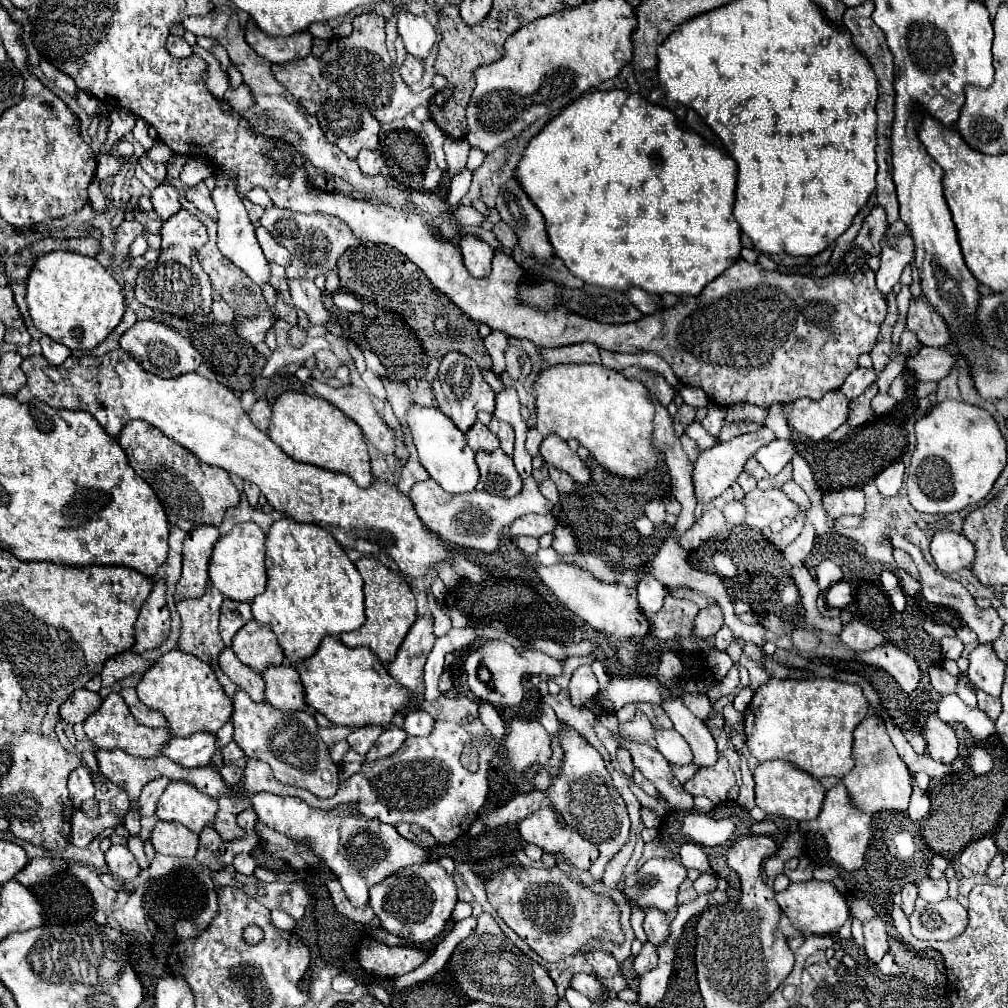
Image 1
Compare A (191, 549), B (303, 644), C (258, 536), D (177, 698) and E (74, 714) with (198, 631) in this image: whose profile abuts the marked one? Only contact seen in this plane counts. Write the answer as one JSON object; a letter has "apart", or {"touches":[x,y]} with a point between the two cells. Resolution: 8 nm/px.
{"A":{"touches":[195,598]},"B":"apart","C":{"touches":[217,589]},"D":{"touches":[194,655]},"E":"apart"}

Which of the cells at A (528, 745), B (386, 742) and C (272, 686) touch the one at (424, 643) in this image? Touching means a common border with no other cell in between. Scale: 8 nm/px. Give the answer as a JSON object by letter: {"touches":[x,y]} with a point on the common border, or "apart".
{"A":"apart","B":"apart","C":"apart"}

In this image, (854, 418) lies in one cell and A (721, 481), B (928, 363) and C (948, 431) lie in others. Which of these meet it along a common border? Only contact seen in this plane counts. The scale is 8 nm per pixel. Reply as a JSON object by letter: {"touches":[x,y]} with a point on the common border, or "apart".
{"A":"apart","B":"apart","C":"apart"}

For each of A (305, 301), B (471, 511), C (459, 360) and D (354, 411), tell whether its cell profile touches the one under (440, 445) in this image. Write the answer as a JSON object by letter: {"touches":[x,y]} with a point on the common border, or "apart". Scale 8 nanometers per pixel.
{"A":"apart","B":{"touches":[449,493]},"C":{"touches":[450,419]},"D":"apart"}

